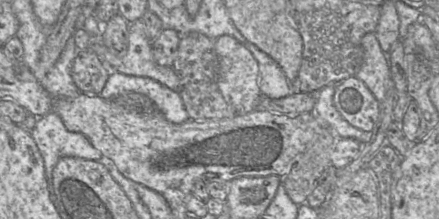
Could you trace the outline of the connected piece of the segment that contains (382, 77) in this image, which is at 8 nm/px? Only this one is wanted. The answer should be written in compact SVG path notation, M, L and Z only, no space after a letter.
M373 32L363 36L362 46L364 60L355 76L367 85L379 103L382 104L386 98L389 84L388 54L382 50Z

